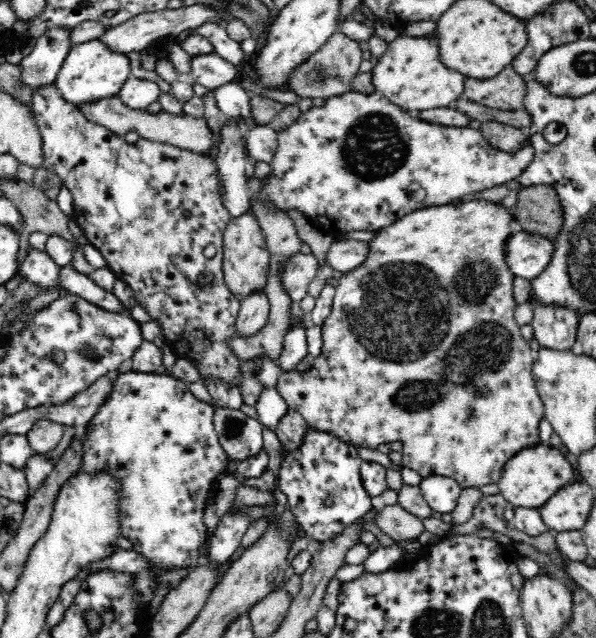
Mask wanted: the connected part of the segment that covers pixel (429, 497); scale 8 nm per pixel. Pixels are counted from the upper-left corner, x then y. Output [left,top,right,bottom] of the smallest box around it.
[419,475,462,514]

